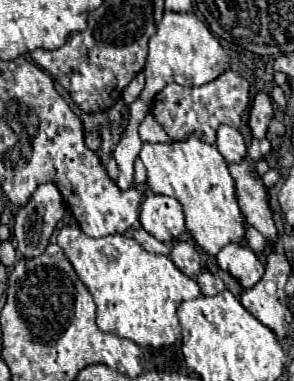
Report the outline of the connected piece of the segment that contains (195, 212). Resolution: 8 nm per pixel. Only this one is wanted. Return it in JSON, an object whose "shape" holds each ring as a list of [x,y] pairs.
{"shape":[[[196,133],[188,141],[170,145],[144,143],[140,159],[148,169],[148,189],[158,195],[170,195],[182,203],[186,229],[206,255],[218,255],[226,243],[246,245],[246,219],[240,211],[234,179],[226,159],[214,145],[204,143]]]}

